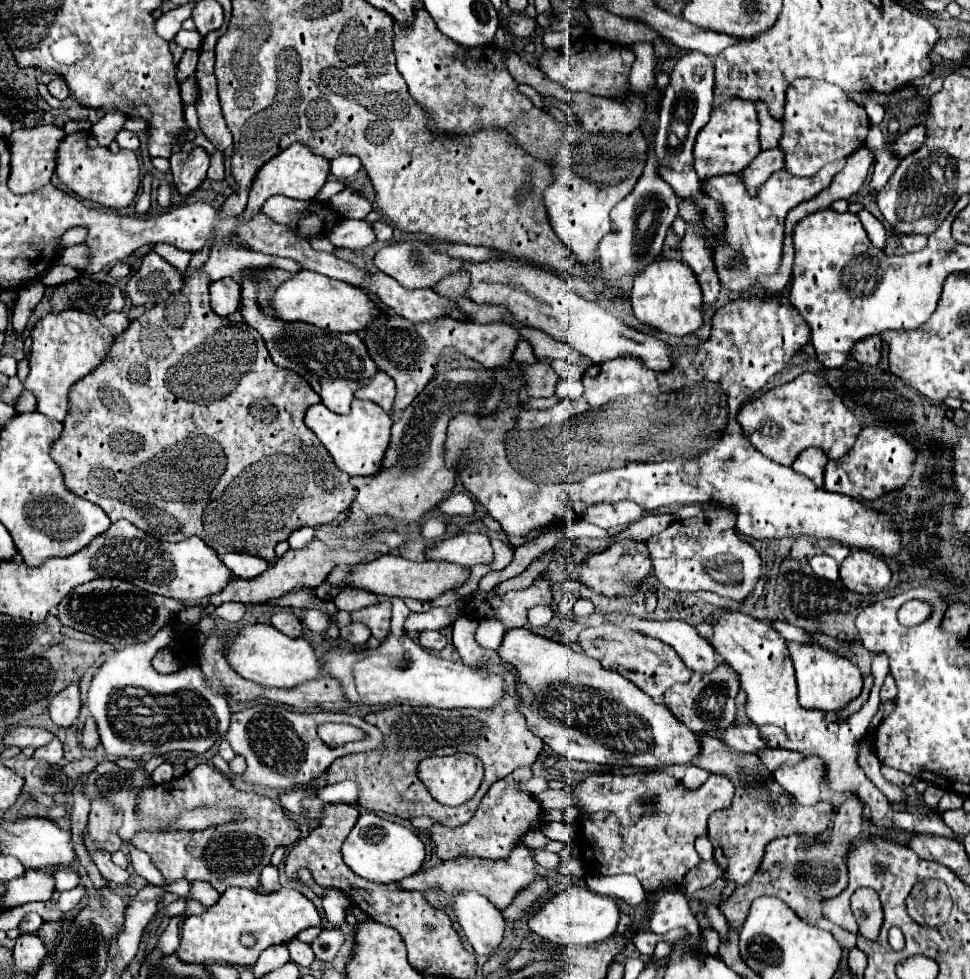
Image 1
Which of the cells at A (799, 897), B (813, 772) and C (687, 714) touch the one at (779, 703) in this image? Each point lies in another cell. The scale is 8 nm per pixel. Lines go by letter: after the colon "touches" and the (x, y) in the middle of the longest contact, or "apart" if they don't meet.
A: touches (860, 800)
B: touches (821, 759)
C: touches (734, 672)

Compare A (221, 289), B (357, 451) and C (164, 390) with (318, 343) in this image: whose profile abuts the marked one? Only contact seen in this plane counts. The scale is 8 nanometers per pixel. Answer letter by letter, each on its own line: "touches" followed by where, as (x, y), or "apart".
A: touches (240, 292)
B: touches (337, 412)
C: touches (277, 364)

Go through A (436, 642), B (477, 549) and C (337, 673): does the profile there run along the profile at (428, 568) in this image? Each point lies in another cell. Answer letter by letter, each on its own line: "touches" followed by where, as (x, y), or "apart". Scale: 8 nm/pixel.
A: apart
B: touches (448, 562)
C: touches (397, 596)

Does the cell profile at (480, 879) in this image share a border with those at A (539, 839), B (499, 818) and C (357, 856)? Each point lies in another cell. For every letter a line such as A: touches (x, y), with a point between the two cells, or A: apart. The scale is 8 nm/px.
A: touches (526, 845)
B: touches (482, 857)
C: touches (408, 876)

